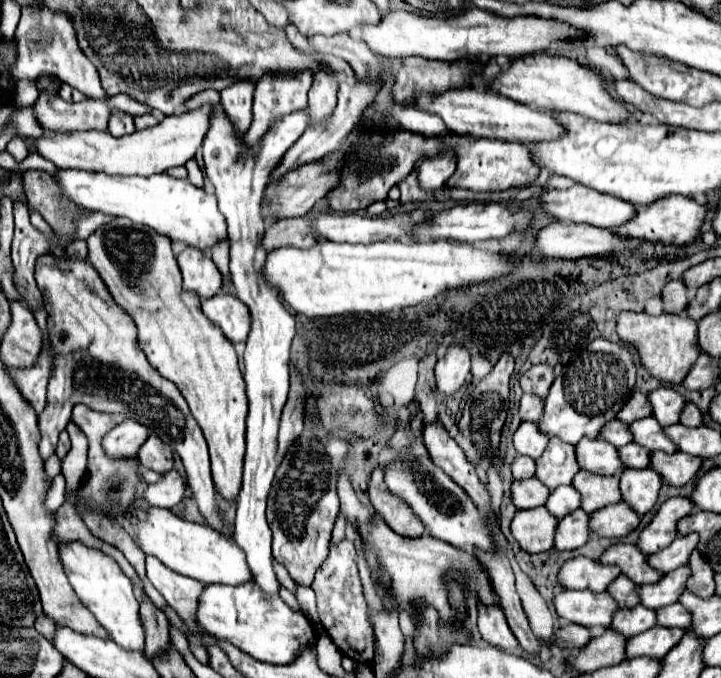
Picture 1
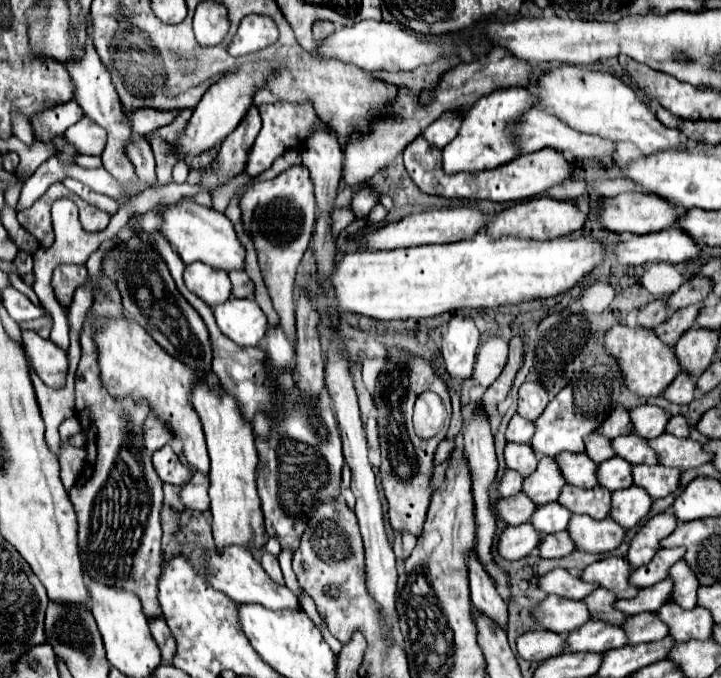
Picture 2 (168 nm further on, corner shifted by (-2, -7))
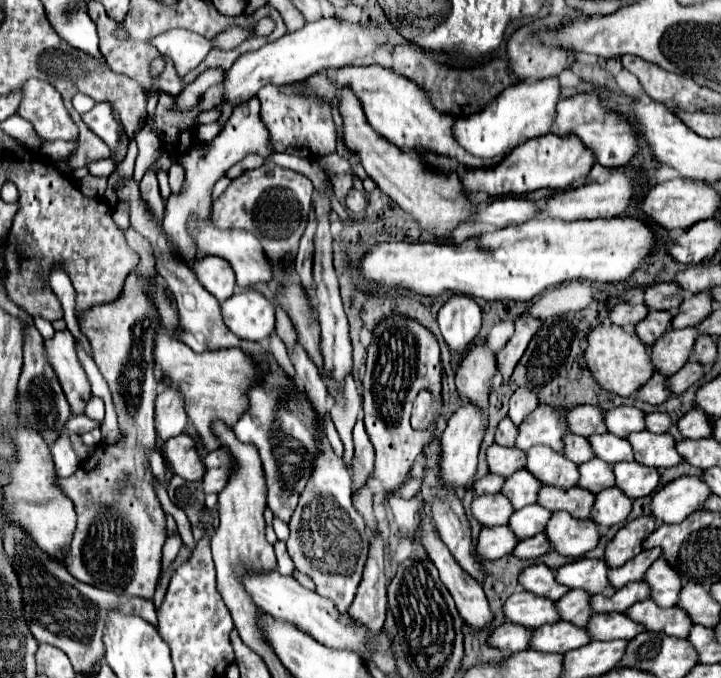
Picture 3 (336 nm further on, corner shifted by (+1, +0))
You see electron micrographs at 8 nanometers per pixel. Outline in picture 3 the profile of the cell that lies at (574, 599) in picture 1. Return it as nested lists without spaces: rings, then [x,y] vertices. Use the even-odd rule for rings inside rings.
[[[516,592],[506,600],[504,604],[504,614],[516,624],[522,624],[526,628],[540,628],[544,624],[554,624],[560,622],[560,614],[556,608],[556,600],[538,596],[532,592]]]

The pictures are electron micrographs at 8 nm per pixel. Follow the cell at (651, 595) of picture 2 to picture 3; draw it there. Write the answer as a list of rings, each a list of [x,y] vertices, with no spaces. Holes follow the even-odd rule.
[[[638,580],[638,582],[630,582],[626,584],[624,588],[620,588],[614,596],[602,596],[602,594],[596,594],[592,598],[592,608],[594,612],[626,612],[632,604],[640,602],[640,600],[646,600],[650,598],[650,584],[644,582],[644,580]]]

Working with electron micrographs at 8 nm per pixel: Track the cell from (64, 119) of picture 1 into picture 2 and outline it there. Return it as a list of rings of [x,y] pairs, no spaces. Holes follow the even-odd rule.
[[[83,117],[79,123],[69,127],[65,139],[69,139],[83,155],[101,155],[105,149],[105,129],[97,127],[89,117]]]

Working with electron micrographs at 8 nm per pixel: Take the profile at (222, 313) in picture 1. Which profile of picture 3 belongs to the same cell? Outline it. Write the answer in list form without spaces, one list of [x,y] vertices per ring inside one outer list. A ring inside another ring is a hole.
[[[240,290],[220,308],[224,324],[242,340],[262,342],[274,332],[274,308],[256,290]]]

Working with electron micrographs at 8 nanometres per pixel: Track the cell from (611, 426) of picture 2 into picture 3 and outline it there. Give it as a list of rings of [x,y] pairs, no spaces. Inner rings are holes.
[[[576,406],[570,410],[568,424],[570,432],[580,436],[592,436],[592,434],[604,434],[606,422],[604,422],[604,410],[600,406]]]

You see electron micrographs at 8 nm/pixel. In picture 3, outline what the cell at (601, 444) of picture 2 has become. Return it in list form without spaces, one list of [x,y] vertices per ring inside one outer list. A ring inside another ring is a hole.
[[[566,434],[566,440],[564,440],[566,448],[564,448],[564,454],[574,460],[576,464],[584,464],[586,460],[592,460],[594,458],[594,450],[590,448],[590,442],[586,436],[576,436],[576,434]]]

